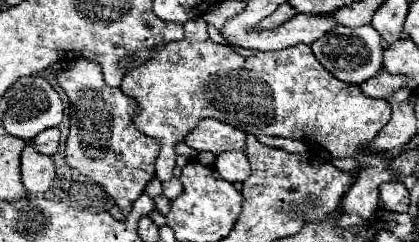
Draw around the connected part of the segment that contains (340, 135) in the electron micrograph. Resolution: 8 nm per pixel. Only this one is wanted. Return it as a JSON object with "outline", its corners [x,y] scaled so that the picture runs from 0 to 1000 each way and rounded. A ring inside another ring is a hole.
{"outline":[[[482,74],[449,83],[439,99],[444,157],[425,174],[406,174],[387,198],[377,198],[372,231],[363,248],[348,248],[344,264],[315,281],[296,331],[291,331],[291,372],[310,405],[325,413],[334,471],[320,488],[325,529],[339,554],[353,554],[382,587],[382,645],[372,669],[372,736],[382,752],[411,736],[411,694],[420,686],[420,628],[415,595],[434,587],[453,537],[463,537],[482,488],[516,488],[525,504],[539,504],[558,529],[573,529],[587,554],[606,562],[673,562],[673,570],[697,570],[716,579],[735,603],[759,603],[788,628],[797,653],[845,653],[854,669],[854,694],[845,702],[850,744],[840,777],[826,793],[816,851],[811,851],[811,934],[854,934],[874,917],[893,868],[902,860],[902,769],[912,752],[940,744],[945,711],[931,694],[931,653],[893,620],[883,628],[883,595],[893,587],[897,554],[926,512],[931,496],[931,430],[912,405],[883,405],[864,388],[859,355],[845,347],[821,347],[802,331],[745,223],[740,190],[730,182],[706,182],[663,215],[616,215],[606,231],[573,231],[558,215],[558,198],[516,182],[501,165],[492,140],[492,91]]]}

